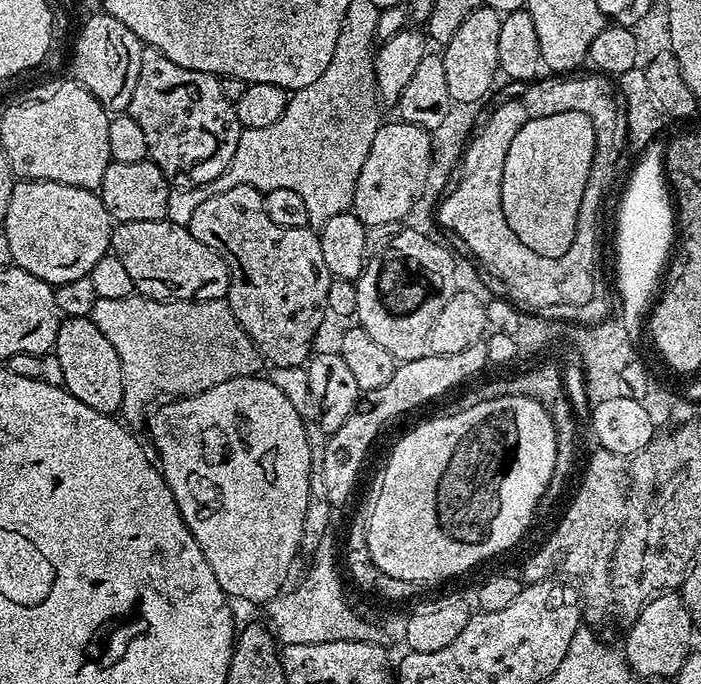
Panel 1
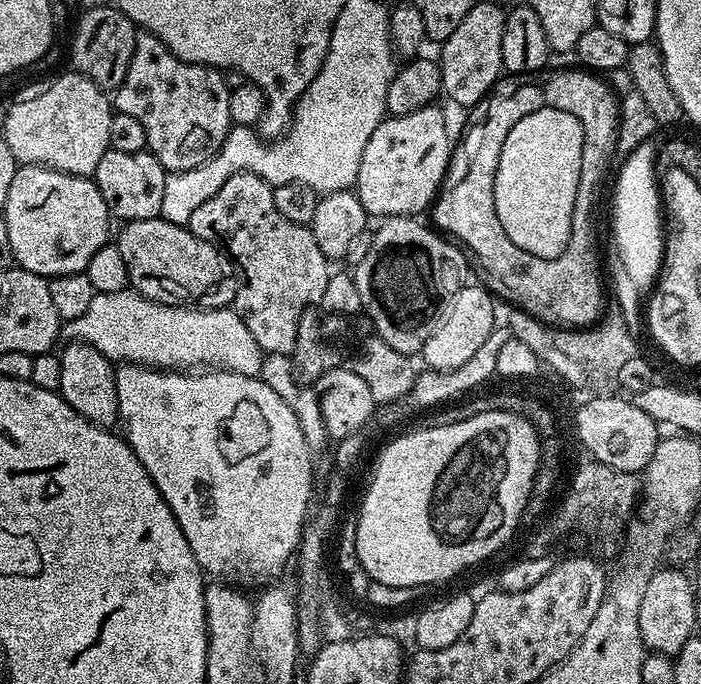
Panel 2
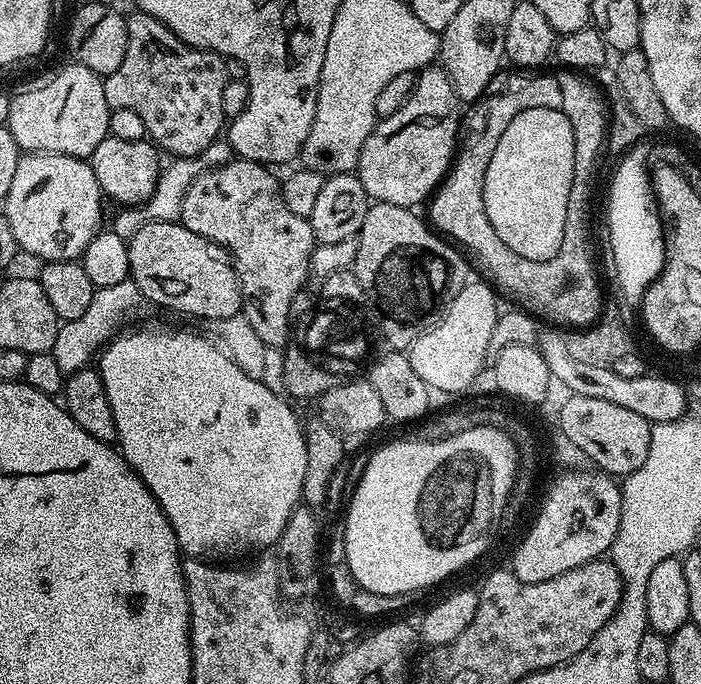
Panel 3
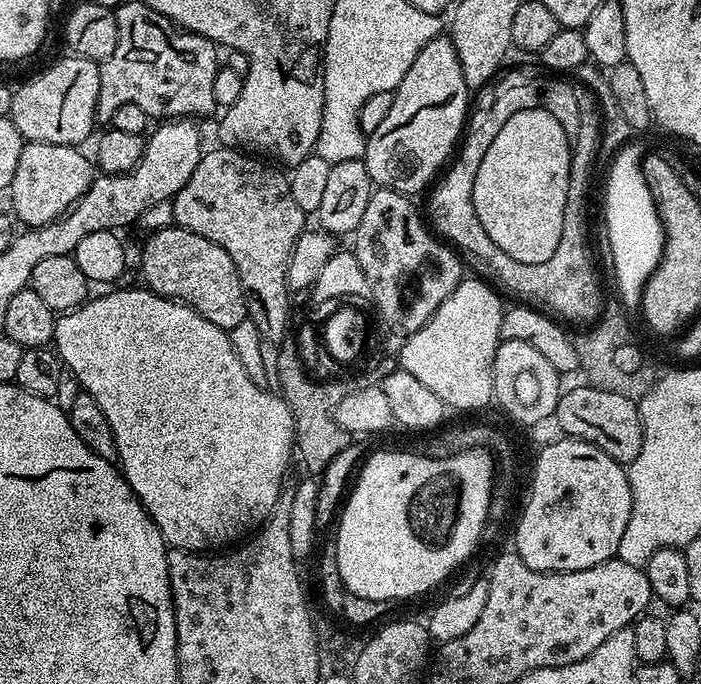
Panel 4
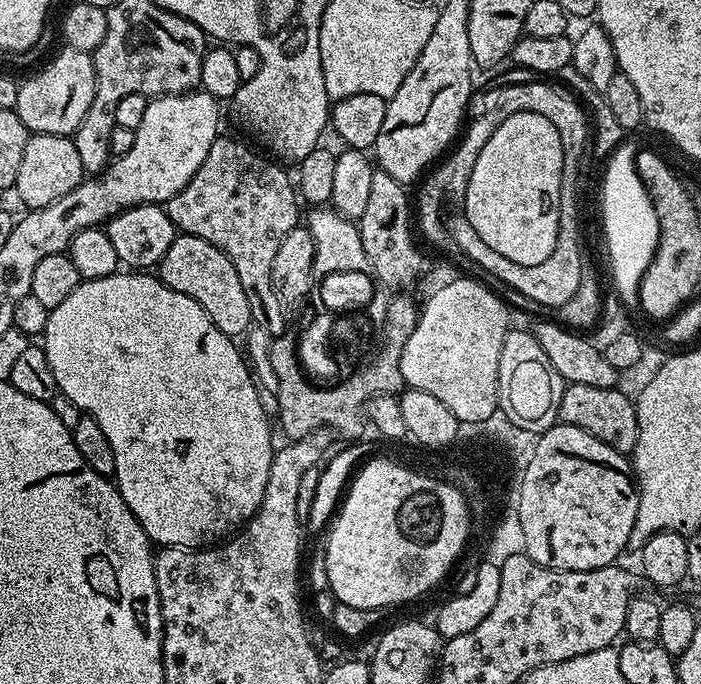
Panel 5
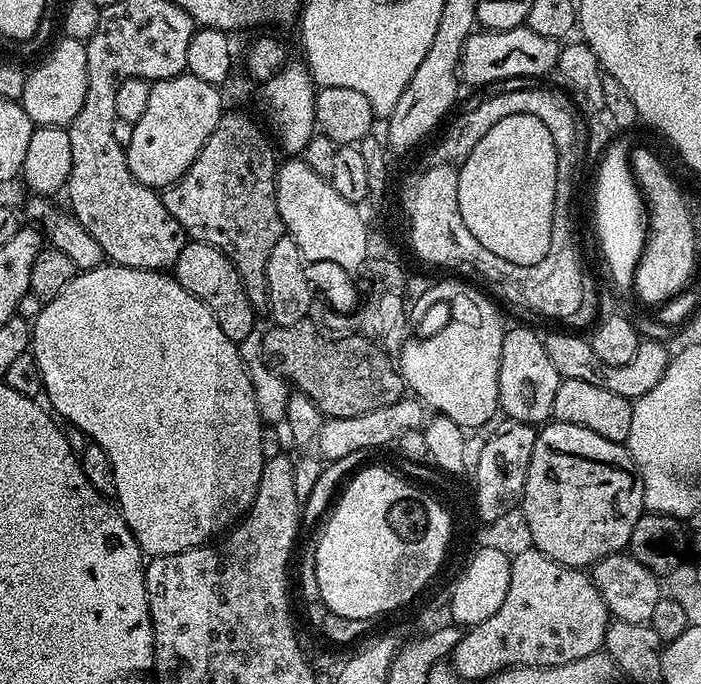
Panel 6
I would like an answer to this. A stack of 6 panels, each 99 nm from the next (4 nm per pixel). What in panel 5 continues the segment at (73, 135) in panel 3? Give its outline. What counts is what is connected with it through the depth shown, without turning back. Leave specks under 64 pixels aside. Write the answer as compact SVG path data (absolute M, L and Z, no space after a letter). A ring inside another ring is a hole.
M67 46L61 49L45 68L38 69L28 81L20 84L14 111L29 133L72 136L78 130L82 118L86 118L90 102L94 102L96 75L91 55Z

